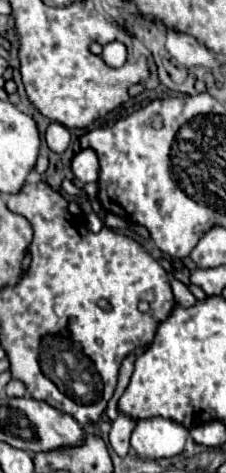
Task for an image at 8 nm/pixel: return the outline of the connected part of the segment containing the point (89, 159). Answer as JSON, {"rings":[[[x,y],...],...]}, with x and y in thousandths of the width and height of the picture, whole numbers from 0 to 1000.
{"rings":[[[385,313],[385,317],[358,317],[350,326],[332,326],[323,334],[323,368],[350,385],[367,389],[394,389],[394,385],[429,385],[429,372],[438,372],[438,342],[429,342],[429,326]]]}

